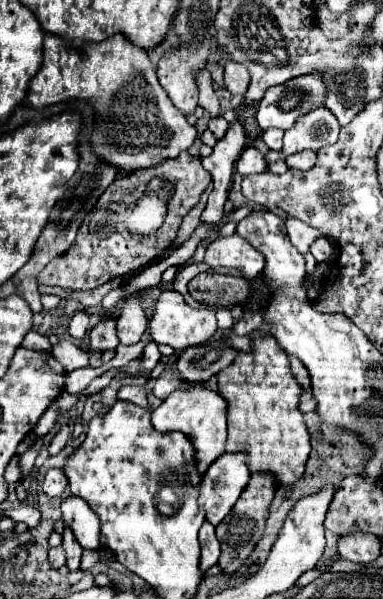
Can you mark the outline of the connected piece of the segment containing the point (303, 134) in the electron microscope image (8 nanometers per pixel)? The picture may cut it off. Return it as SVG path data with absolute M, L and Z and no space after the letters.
M320 107L312 111L312 115L304 115L304 119L296 123L296 127L286 131L282 153L284 157L288 157L304 149L320 151L322 147L336 143L338 131L340 123L336 121L336 117L330 113L330 109Z

